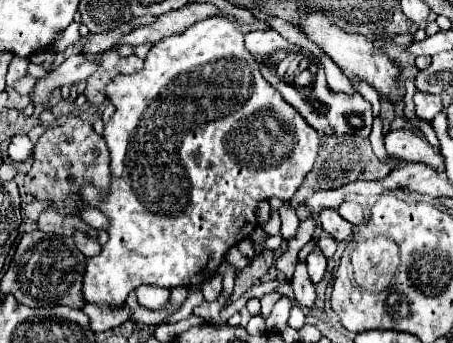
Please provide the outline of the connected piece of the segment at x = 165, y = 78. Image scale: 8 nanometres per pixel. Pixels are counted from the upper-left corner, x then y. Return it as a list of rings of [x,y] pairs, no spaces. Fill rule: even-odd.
[[[221,16],[205,18],[197,24],[193,24],[187,32],[169,36],[169,38],[157,42],[151,48],[149,56],[145,58],[145,68],[141,72],[135,72],[129,76],[117,76],[107,84],[107,98],[115,106],[115,114],[105,124],[105,132],[103,132],[103,138],[107,142],[107,148],[111,154],[111,172],[113,172],[113,164],[125,164],[127,172],[121,176],[121,180],[117,178],[111,184],[109,196],[105,196],[105,200],[101,200],[97,188],[93,188],[91,184],[89,184],[89,188],[85,188],[85,200],[89,200],[89,204],[97,206],[111,220],[109,240],[101,248],[101,254],[95,258],[87,258],[83,296],[85,296],[85,302],[91,302],[91,304],[101,304],[101,306],[109,306],[109,308],[121,306],[125,302],[127,294],[141,284],[153,284],[159,288],[177,288],[177,286],[189,288],[189,286],[203,284],[205,280],[213,278],[217,274],[217,268],[223,262],[227,250],[231,246],[235,246],[237,242],[241,242],[243,238],[253,234],[253,230],[257,226],[257,204],[261,200],[269,200],[269,198],[293,198],[293,194],[297,192],[305,174],[313,168],[315,158],[317,158],[317,150],[319,150],[317,130],[313,130],[305,122],[305,118],[291,104],[287,104],[283,100],[283,96],[261,76],[257,62],[243,46],[243,34],[239,32],[237,24],[233,24]]]

